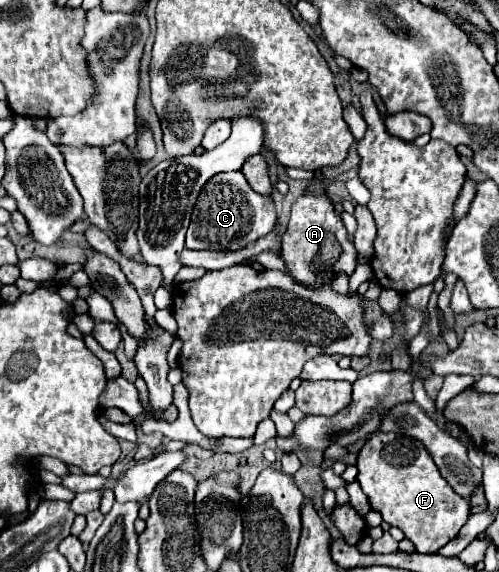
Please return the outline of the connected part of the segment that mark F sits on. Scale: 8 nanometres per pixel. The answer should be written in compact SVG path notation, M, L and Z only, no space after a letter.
M374 433L358 453L358 483L368 495L374 511L380 511L388 525L404 531L418 553L436 553L452 541L466 519L470 517L470 503L454 493L444 481L432 455L418 439L402 433Z

